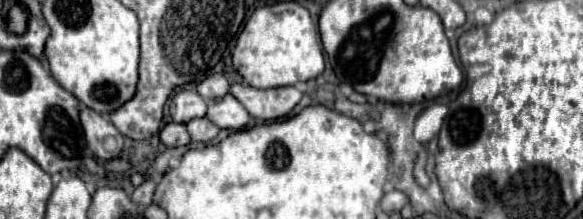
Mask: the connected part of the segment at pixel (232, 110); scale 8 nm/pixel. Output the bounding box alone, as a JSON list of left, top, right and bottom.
[207,93,251,131]

